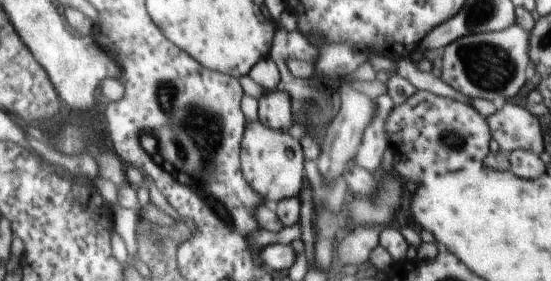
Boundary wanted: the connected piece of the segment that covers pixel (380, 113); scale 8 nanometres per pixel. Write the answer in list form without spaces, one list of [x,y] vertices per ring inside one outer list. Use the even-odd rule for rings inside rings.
[[[387,93],[376,98],[374,117],[366,126],[363,144],[357,151],[358,155],[354,160],[360,167],[366,168],[373,174],[380,171],[383,154],[385,154],[385,150],[389,146],[390,138],[386,124],[393,109],[393,100]]]

